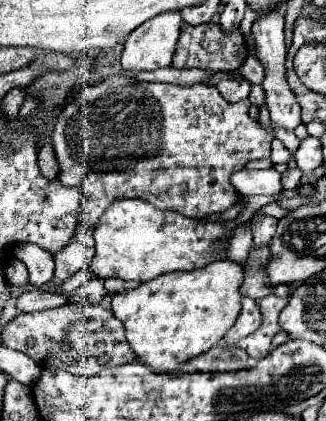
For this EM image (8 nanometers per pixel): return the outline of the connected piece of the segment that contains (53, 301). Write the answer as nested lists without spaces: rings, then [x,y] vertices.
[[[36,289],[36,291],[22,293],[16,301],[16,307],[18,307],[18,311],[34,313],[34,311],[42,311],[42,309],[62,307],[64,303],[68,303],[66,295],[62,295],[62,293],[44,293],[44,291]]]

